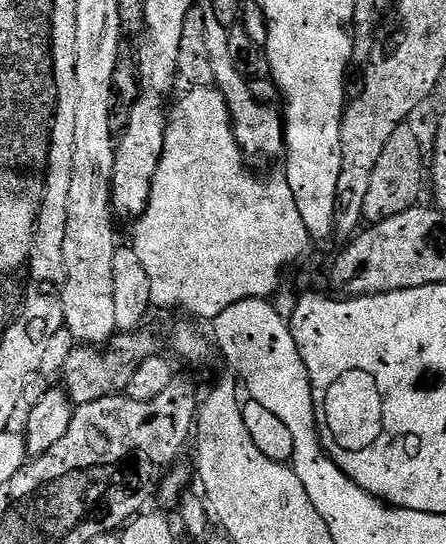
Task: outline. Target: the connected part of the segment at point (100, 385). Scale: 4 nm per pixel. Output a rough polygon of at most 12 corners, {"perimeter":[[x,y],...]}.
{"perimeter":[[121,331],[78,344],[61,365],[74,406],[120,394],[154,356],[153,337]]}

